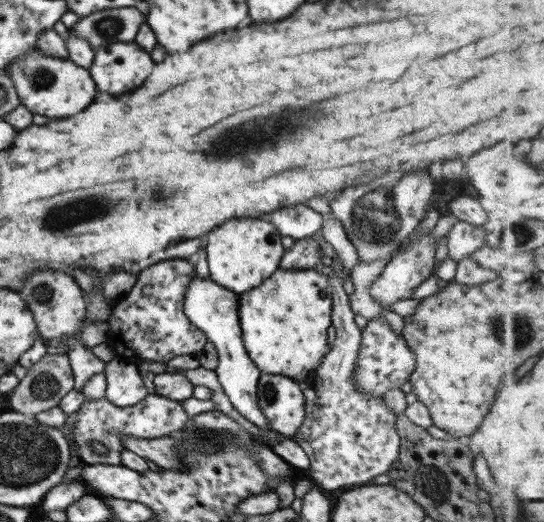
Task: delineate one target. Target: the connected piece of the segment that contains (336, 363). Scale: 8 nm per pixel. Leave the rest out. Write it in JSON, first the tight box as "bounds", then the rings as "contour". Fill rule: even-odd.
{"bounds":[137,256,401,491],"contour":[[[333,256],[333,276],[329,277],[329,284],[333,290],[333,305],[331,305],[331,321],[335,327],[336,336],[329,352],[323,357],[321,365],[313,372],[305,385],[301,385],[305,397],[305,420],[298,431],[291,436],[285,436],[274,431],[261,429],[247,420],[238,410],[235,410],[227,394],[225,394],[218,376],[214,370],[207,370],[203,366],[195,369],[177,370],[166,366],[166,363],[145,360],[137,362],[138,370],[148,372],[150,375],[159,373],[181,373],[195,386],[207,386],[213,391],[211,400],[216,410],[233,418],[249,434],[256,439],[264,441],[264,437],[279,443],[290,439],[303,448],[309,458],[309,477],[314,486],[325,491],[337,490],[343,486],[360,486],[369,484],[372,478],[379,474],[386,474],[391,469],[391,463],[398,458],[401,448],[401,438],[396,430],[395,413],[387,407],[384,397],[367,395],[355,389],[355,366],[357,356],[361,350],[362,329],[354,322],[355,314],[349,304],[349,295],[345,293],[343,282],[349,278],[350,272],[343,269],[338,256]],[[340,276],[340,277],[335,277]]]}

